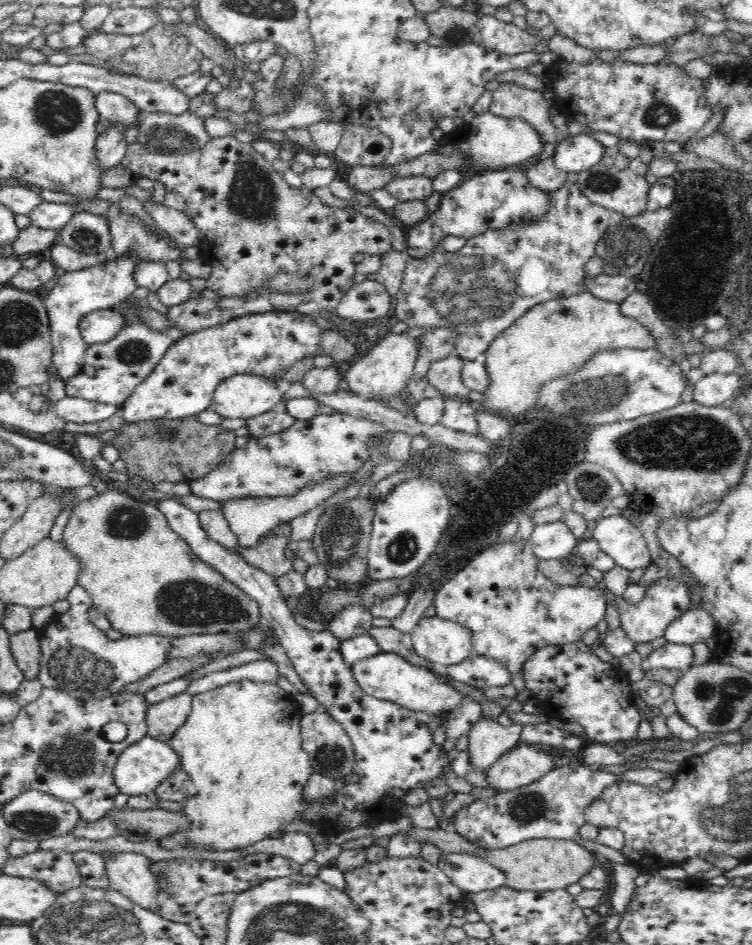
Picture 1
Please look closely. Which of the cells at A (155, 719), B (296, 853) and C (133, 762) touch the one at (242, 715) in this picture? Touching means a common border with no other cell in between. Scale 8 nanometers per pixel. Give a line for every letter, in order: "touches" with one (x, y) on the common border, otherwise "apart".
A: touches (184, 721)
B: touches (259, 841)
C: touches (175, 753)

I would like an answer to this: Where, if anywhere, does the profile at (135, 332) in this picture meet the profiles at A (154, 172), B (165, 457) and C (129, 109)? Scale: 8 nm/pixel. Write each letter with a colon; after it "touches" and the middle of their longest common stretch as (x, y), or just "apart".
A: apart
B: apart
C: apart

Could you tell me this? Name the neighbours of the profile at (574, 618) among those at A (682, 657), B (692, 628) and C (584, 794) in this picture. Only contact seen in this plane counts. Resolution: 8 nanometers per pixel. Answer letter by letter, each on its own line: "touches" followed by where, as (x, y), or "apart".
A: apart
B: apart
C: apart

